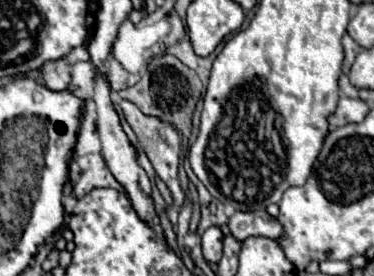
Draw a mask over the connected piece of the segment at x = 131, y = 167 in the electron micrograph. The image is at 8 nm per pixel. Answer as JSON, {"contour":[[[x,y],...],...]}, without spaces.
{"contour":[[[97,74],[95,76],[95,88],[93,88],[93,102],[97,106],[97,114],[99,114],[99,120],[97,120],[97,132],[99,132],[99,138],[101,138],[101,144],[103,144],[103,158],[109,166],[109,170],[113,172],[113,176],[117,178],[117,182],[127,190],[127,196],[129,200],[133,202],[133,208],[137,210],[137,214],[151,222],[153,214],[155,214],[155,206],[153,206],[153,200],[151,200],[151,184],[149,184],[149,178],[145,174],[145,170],[139,166],[137,162],[137,154],[135,154],[135,148],[131,146],[131,142],[127,140],[125,132],[121,130],[121,124],[119,124],[119,116],[109,100],[109,82],[103,78],[103,74]]]}

